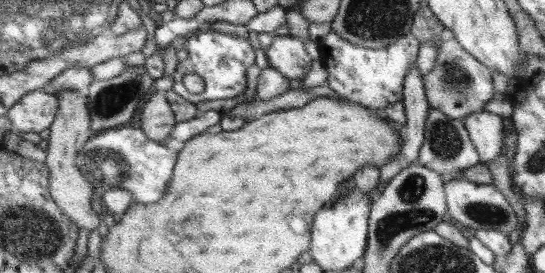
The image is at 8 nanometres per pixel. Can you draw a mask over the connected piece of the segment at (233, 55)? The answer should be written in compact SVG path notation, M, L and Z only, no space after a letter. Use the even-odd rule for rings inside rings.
M211 29L196 31L195 35L189 35L187 41L183 43L183 50L187 51L187 59L177 64L172 76L172 91L183 97L185 101L196 104L201 101L237 98L247 89L247 69L255 63L255 51L245 39ZM187 74L195 74L205 82L203 93L195 95L186 90L182 80Z

